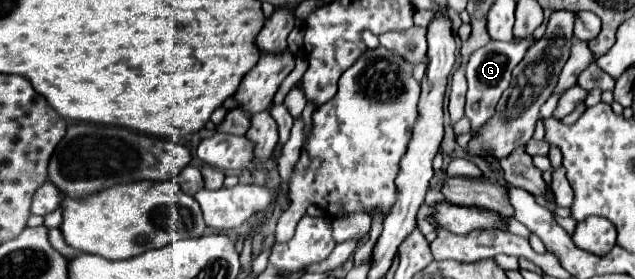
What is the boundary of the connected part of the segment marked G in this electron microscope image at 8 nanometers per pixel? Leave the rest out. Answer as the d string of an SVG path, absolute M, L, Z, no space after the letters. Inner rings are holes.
M489 42L483 48L475 50L469 56L467 62L467 82L469 82L469 92L467 92L467 104L465 104L465 116L471 122L471 134L473 138L477 136L479 128L483 128L487 124L487 120L493 118L495 114L495 106L503 94L503 90L509 86L511 82L511 70L521 62L521 58L525 56L529 48L529 42L517 42L517 44L501 44L501 42Z

